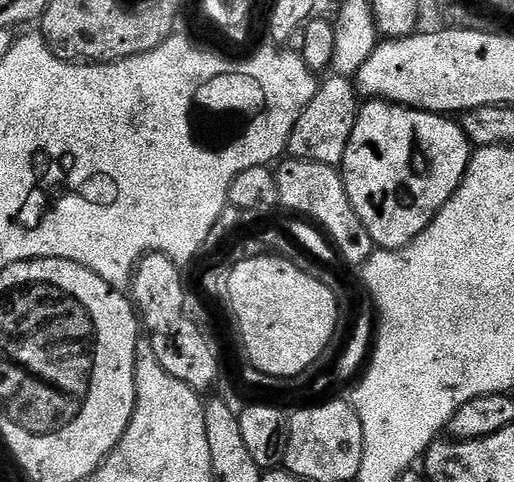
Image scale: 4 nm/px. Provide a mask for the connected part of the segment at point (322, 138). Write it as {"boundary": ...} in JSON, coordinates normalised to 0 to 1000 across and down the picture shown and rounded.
{"boundary":[[[646,154],[638,162],[632,174],[628,168],[617,180],[611,203],[603,203],[580,253],[572,253],[572,270],[560,288],[560,315],[578,332],[660,351],[673,328],[673,303],[681,303],[681,278],[689,278],[689,253],[700,234],[704,207],[679,160]]]}

